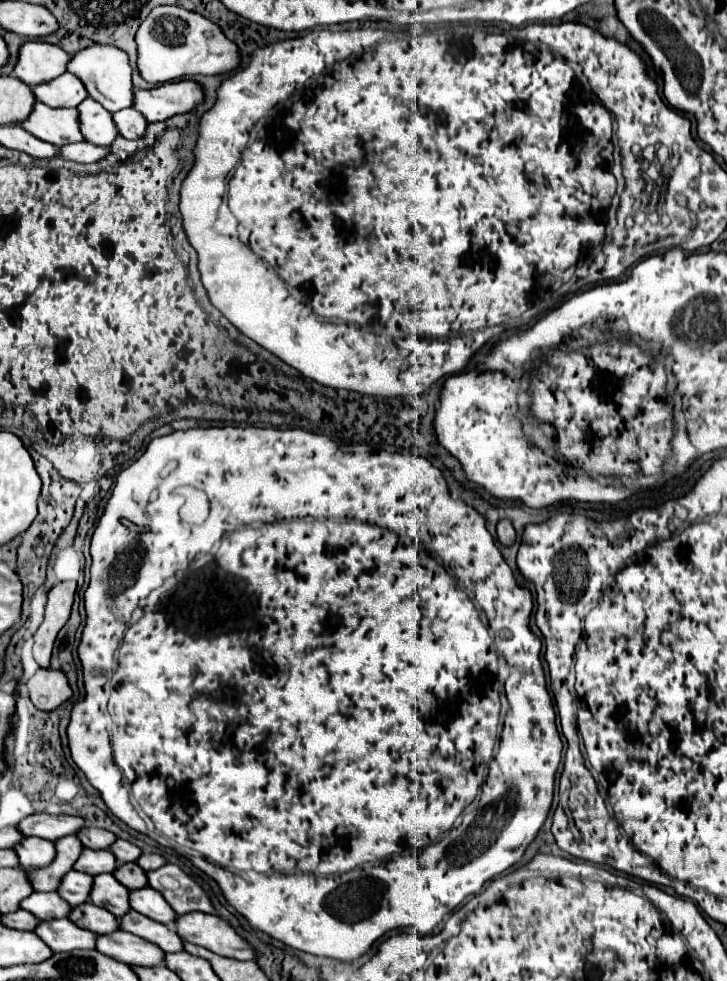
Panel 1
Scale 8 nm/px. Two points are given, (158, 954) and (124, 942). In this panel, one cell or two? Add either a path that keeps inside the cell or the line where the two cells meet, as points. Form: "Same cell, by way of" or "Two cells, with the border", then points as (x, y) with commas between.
Same cell, by way of (141, 946)

